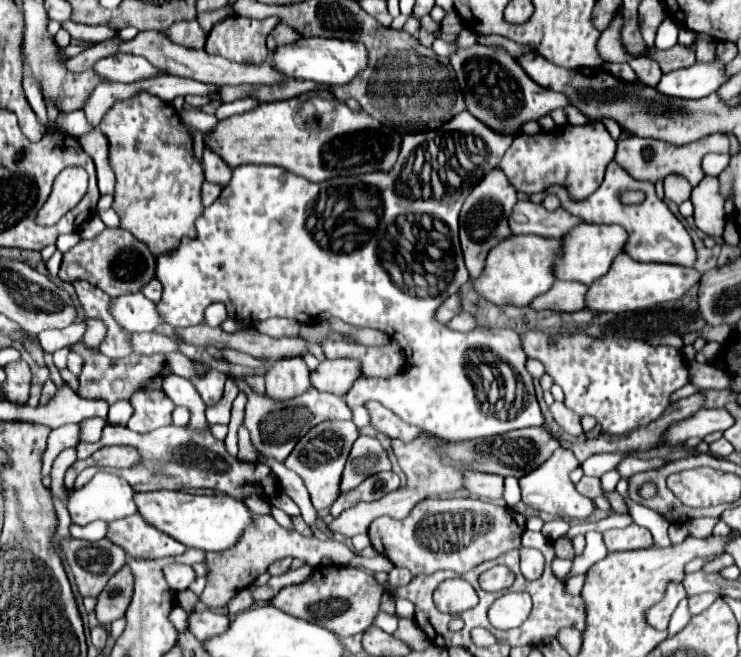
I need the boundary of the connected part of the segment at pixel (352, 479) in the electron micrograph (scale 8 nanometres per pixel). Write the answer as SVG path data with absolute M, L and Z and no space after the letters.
M358 437L350 457L346 461L346 469L342 475L342 483L340 489L342 493L354 489L356 485L360 485L366 477L380 473L380 471L390 471L390 459L388 459L388 451L382 447L382 443L374 437Z

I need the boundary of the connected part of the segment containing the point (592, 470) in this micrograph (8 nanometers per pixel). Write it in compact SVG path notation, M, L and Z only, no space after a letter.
M604 453L604 455L592 455L590 461L582 463L584 475L592 475L592 477L602 477L604 473L612 471L626 455L622 453Z

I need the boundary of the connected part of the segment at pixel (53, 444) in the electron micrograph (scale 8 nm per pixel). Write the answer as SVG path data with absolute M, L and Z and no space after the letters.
M64 425L64 427L54 429L54 431L50 433L50 439L48 439L46 455L43 455L42 478L50 475L52 461L56 459L56 455L58 455L62 449L76 447L78 443L80 443L80 425Z

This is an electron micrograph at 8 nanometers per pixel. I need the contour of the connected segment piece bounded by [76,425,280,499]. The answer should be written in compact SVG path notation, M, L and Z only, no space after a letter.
M106 425L102 439L96 445L78 445L76 447L76 459L86 459L94 451L106 447L106 445L132 445L142 453L142 465L134 469L122 469L116 471L112 469L114 475L126 479L134 491L146 493L146 491L156 491L156 489L216 489L220 493L232 495L236 499L246 499L250 495L264 495L272 497L280 493L280 481L278 477L262 463L246 463L240 461L238 457L230 455L224 447L224 441L218 441L212 437L210 431L204 435L192 433L188 427L162 427L152 433L134 433L128 427L120 425Z

